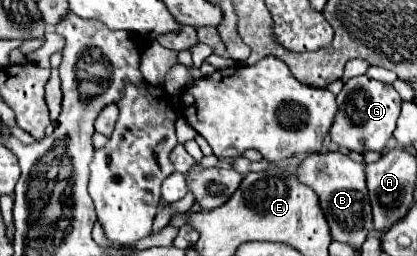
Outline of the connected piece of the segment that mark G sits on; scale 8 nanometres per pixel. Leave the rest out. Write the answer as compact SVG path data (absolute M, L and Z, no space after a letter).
M367 75L353 77L345 83L341 93L337 95L337 105L339 109L329 131L333 143L357 153L385 149L387 141L393 137L393 129L401 109L401 97L391 85L379 83Z

